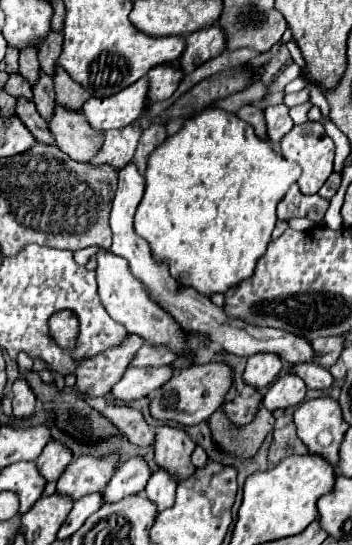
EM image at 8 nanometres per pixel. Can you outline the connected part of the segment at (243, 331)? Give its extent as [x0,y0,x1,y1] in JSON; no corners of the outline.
[108,162,314,364]

